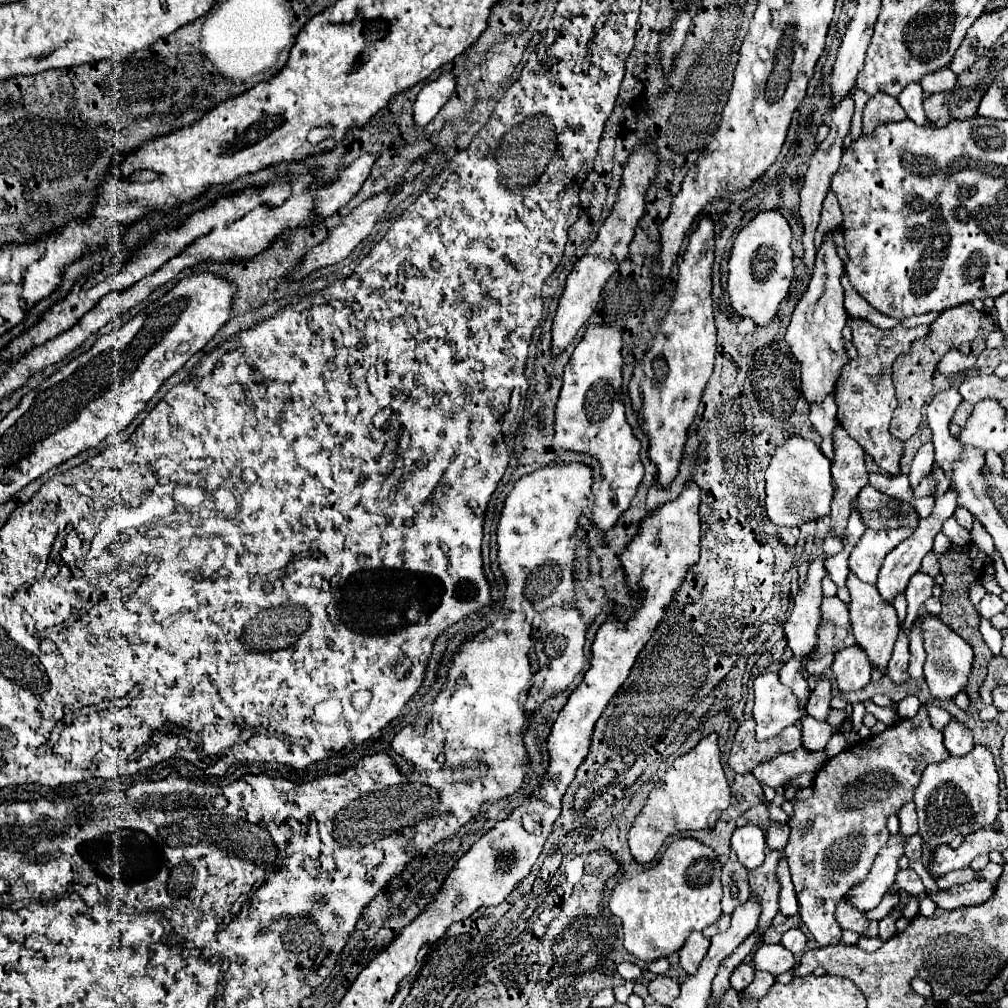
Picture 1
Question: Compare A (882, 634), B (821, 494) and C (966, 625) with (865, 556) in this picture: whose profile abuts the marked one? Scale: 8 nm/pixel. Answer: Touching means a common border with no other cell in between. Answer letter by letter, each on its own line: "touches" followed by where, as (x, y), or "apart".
A: touches (861, 579)
B: apart
C: apart

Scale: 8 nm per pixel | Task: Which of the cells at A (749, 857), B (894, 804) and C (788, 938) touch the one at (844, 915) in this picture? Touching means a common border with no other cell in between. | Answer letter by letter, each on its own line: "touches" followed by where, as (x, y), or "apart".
A: apart
B: touches (834, 913)
C: apart

